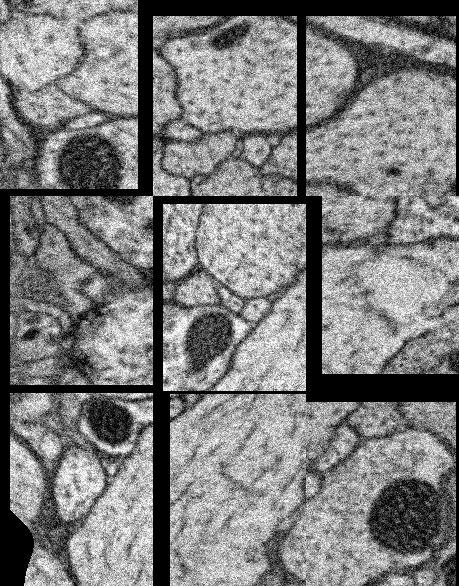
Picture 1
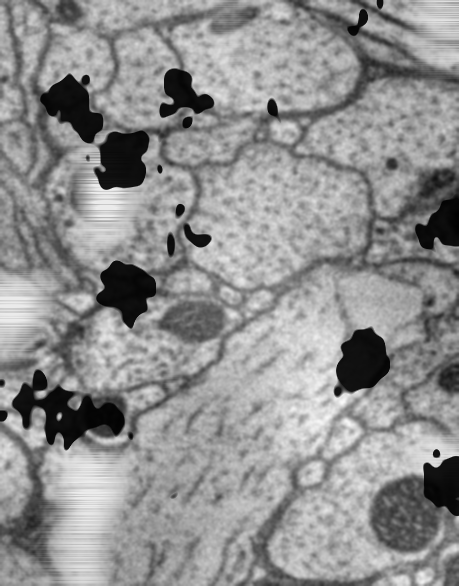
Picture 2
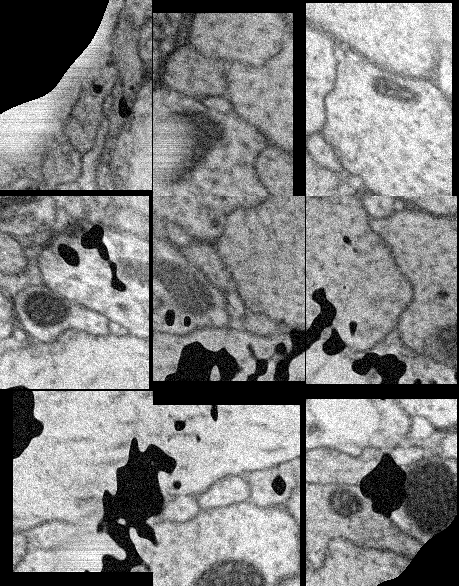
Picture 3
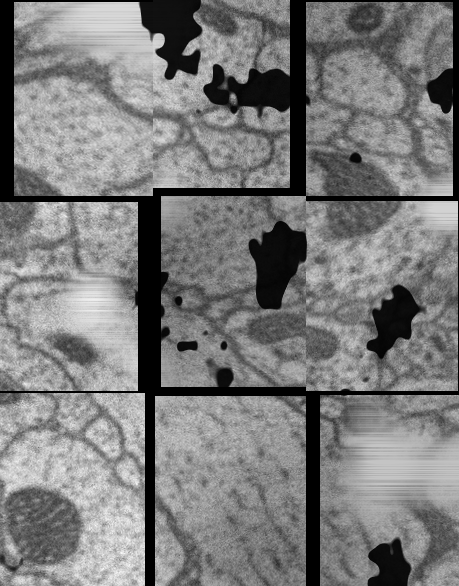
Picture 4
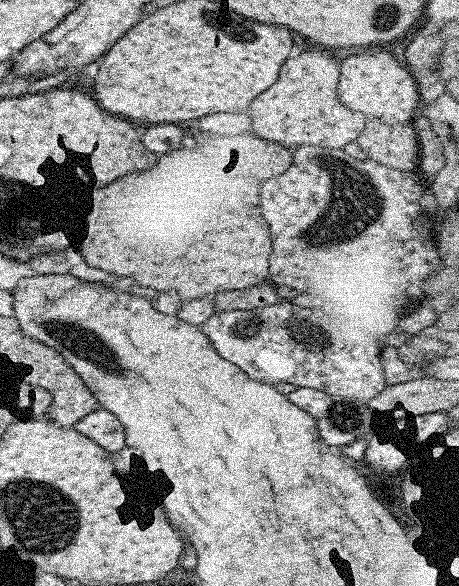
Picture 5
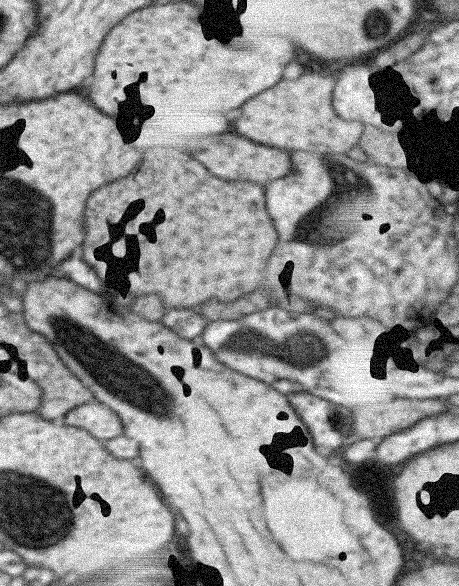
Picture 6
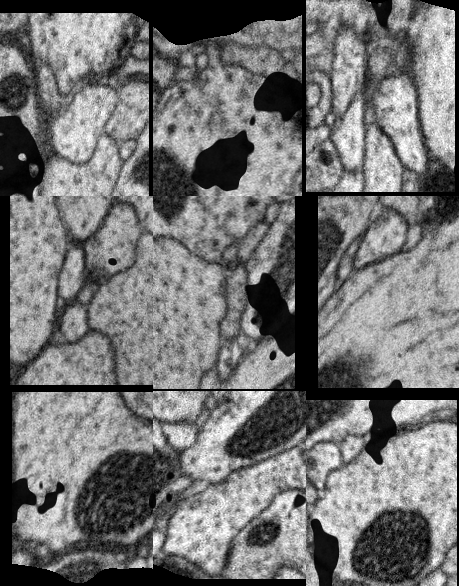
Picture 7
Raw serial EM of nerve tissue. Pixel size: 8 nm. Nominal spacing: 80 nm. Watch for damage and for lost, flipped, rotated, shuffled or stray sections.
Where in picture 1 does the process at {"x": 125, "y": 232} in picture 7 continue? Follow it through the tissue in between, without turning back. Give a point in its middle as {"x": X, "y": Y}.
{"x": 202, "y": 158}

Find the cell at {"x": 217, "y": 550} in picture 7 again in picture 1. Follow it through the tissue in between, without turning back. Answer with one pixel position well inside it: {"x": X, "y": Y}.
{"x": 379, "y": 416}

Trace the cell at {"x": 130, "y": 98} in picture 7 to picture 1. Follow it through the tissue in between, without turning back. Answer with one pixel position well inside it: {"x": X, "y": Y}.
{"x": 42, "y": 111}

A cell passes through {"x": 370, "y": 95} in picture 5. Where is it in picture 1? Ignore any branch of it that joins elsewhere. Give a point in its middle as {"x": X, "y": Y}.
{"x": 30, "y": 53}

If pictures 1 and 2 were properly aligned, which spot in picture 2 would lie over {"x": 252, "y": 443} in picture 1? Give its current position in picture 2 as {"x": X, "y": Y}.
{"x": 233, "y": 439}

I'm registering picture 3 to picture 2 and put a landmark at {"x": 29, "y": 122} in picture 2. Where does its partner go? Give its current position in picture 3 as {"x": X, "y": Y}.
{"x": 164, "y": 40}

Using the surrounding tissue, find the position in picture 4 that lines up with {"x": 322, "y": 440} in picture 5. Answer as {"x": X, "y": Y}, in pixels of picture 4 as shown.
{"x": 336, "y": 443}

